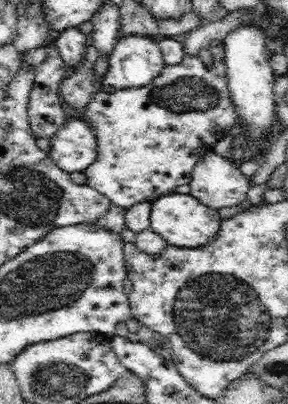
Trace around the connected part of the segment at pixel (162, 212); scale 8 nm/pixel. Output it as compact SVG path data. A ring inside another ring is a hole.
M171 192L159 195L149 206L149 227L171 246L203 246L217 232L219 220L218 209L207 206L191 193Z

